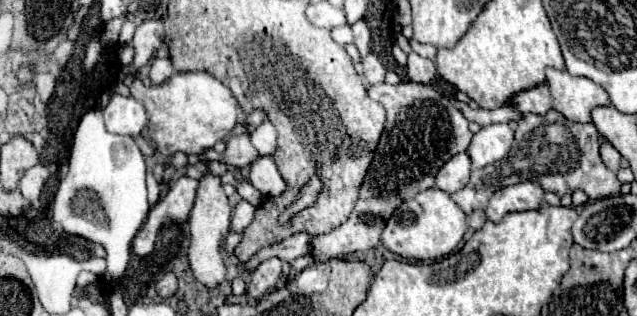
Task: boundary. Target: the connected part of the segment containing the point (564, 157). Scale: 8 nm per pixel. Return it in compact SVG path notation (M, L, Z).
M549 110L543 116L527 114L515 130L515 144L509 150L507 158L471 172L469 184L451 194L457 206L469 216L473 210L485 208L491 194L499 188L517 184L517 182L537 182L543 190L555 192L559 198L583 190L589 198L607 198L619 194L621 182L615 172L611 172L599 158L599 132L593 124L573 124L563 118L557 110Z

